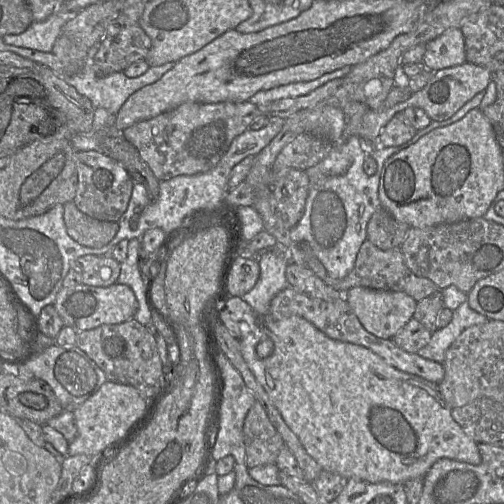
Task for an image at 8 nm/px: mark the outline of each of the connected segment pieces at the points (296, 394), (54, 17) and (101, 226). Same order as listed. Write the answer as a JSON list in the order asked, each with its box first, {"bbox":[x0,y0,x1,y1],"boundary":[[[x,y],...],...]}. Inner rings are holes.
[{"bbox":[239,313,482,484],"boundary":[[[269,313],[264,316],[257,316],[256,328],[247,335],[241,336],[239,342],[242,356],[249,369],[265,389],[285,423],[298,437],[306,452],[323,470],[337,473],[347,479],[357,478],[369,483],[390,482],[404,484],[410,479],[424,479],[431,466],[440,458],[448,458],[471,465],[479,465],[482,461],[477,443],[468,437],[452,418],[452,408],[443,399],[437,384],[392,367],[380,356],[364,346],[331,339],[302,317],[290,316],[273,319]]]},{"bbox":[2,12,78,52],"boundary":[[[55,12],[44,21],[33,21],[20,34],[7,34],[2,38],[6,44],[51,52],[58,36],[62,34],[62,27],[78,12]]]},{"bbox":[64,201,119,248],"boundary":[[[74,201],[64,204],[64,222],[68,235],[88,248],[101,248],[110,243],[119,230],[119,223],[101,221],[81,212]]]}]

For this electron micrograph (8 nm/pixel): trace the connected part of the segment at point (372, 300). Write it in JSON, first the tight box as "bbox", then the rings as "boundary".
{"bbox":[343,287,417,339],"boundary":[[[353,287],[343,296],[363,327],[382,339],[392,339],[415,312],[417,301],[404,292]]]}

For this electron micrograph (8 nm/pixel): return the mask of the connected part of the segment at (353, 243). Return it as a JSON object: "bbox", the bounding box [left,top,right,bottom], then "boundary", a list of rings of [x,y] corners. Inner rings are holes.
{"bbox":[290,91,485,277],"boundary":[[[485,91],[476,94],[447,120],[431,121],[427,127],[418,130],[412,139],[400,146],[375,150],[374,144],[366,144],[365,147],[364,142],[357,136],[334,143],[331,152],[321,162],[305,170],[309,178],[309,192],[302,218],[290,229],[291,240],[294,243],[307,242],[330,277],[346,277],[354,268],[358,251],[367,239],[367,225],[371,216],[382,208],[378,190],[380,173],[385,161],[432,130],[449,126],[463,118],[470,110],[479,108],[484,95]],[[368,153],[377,164],[377,170],[372,176],[368,176],[363,170]]]}

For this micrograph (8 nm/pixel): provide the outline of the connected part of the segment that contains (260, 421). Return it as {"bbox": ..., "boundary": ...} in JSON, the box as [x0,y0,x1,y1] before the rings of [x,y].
{"bbox":[243,401,285,468],"boundary":[[[258,401],[246,415],[243,435],[248,468],[275,464],[279,451],[285,443]]]}

